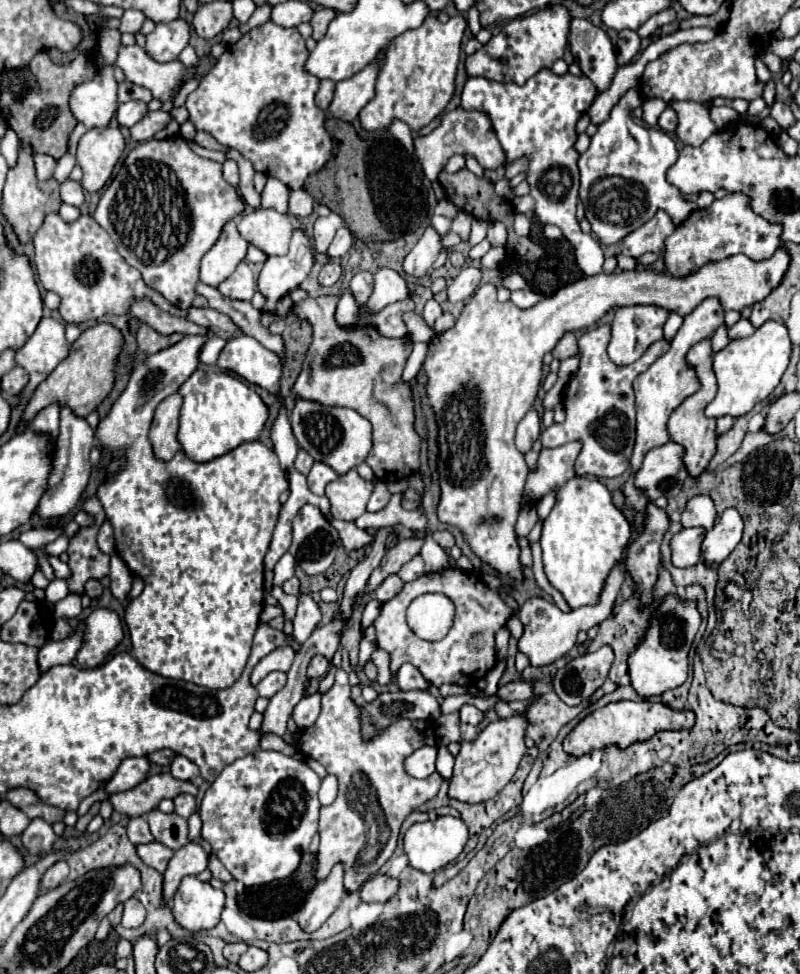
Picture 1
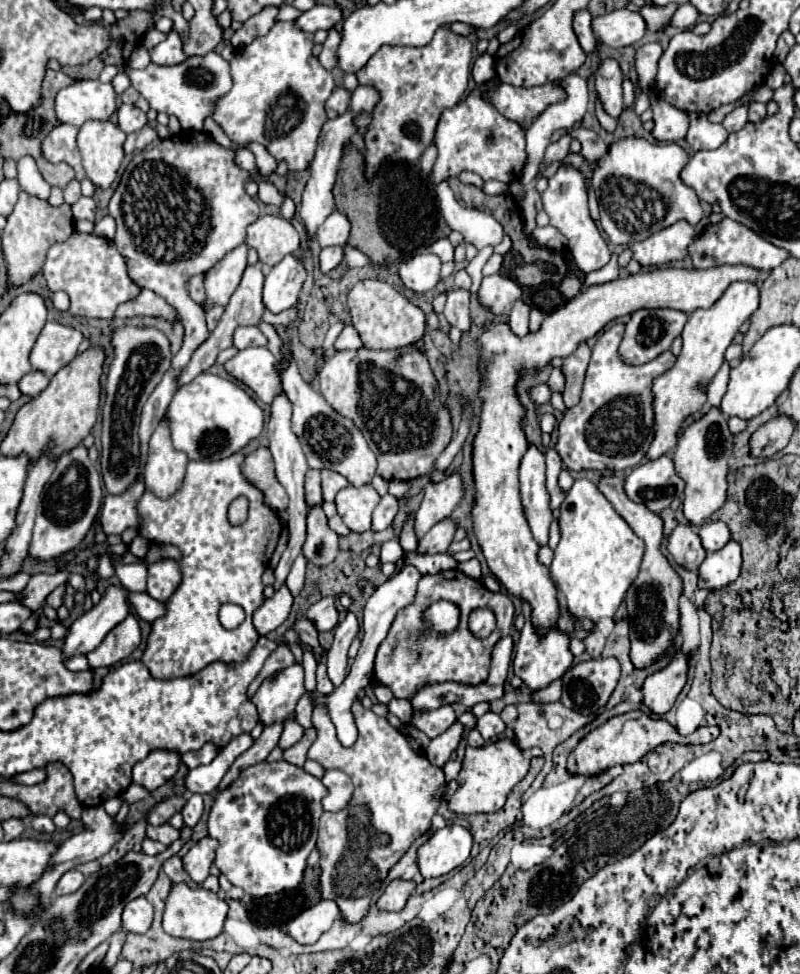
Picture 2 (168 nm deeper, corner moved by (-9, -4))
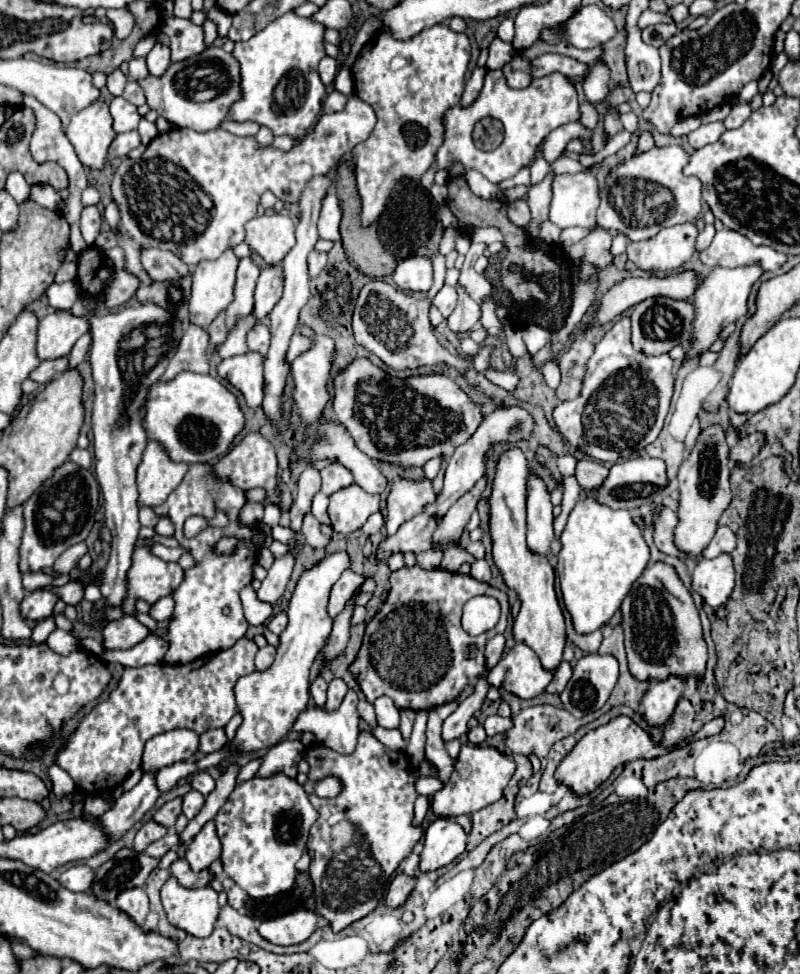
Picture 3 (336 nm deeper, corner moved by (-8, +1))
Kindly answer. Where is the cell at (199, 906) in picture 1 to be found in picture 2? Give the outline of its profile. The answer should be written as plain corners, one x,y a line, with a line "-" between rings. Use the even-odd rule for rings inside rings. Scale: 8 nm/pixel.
177,883
177,885
173,885
167,905
165,905
163,929
173,937
183,937
183,939
191,939
191,941
213,939
223,931
227,911
229,911
229,905
223,899
219,899
217,893
213,893
205,887
193,889
187,883

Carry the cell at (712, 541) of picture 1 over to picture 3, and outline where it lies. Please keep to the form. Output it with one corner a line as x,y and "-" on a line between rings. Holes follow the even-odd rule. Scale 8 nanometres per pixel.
728,554
714,560
700,558
692,572
692,590
698,592
708,606
718,608
728,600
734,588
734,564

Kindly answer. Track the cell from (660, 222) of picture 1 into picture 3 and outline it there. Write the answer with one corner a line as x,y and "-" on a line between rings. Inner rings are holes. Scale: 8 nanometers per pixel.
692,222
662,228
650,240
630,242
626,254
640,270
672,272
688,262
696,252
696,236
698,230

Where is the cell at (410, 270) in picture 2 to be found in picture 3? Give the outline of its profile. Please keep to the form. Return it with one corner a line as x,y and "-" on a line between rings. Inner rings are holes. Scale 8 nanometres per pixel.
424,256
406,258
396,266
392,280
400,290
428,292
432,286
432,260

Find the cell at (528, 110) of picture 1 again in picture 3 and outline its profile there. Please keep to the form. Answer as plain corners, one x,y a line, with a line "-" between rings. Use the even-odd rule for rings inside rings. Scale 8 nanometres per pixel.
592,172
558,174
550,204
550,222
560,228
596,226
596,210
600,204
598,180

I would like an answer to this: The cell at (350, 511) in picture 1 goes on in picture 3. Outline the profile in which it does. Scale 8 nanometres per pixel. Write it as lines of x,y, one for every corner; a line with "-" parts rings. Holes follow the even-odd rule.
358,484
342,488
330,496
330,526
338,534
352,534
364,526
370,514
380,510
380,496
364,492

